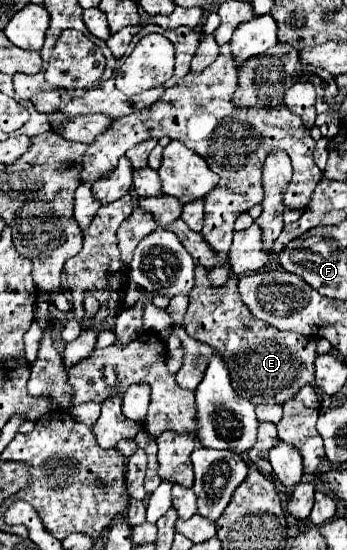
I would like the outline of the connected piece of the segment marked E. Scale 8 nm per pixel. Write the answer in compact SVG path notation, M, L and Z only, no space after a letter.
M196 265L196 285L190 291L190 307L186 311L184 317L184 329L190 337L204 341L208 345L212 345L218 353L224 355L224 359L228 361L230 367L230 377L232 377L232 385L234 389L238 389L238 393L246 399L250 399L254 405L258 403L284 403L288 401L302 385L314 385L314 359L316 359L316 339L314 337L306 337L306 335L298 335L298 333L288 333L288 331L278 331L262 321L258 321L242 303L238 287L236 287L236 279L228 277L228 281L214 289L210 285L210 277L208 277L208 269L202 265Z

